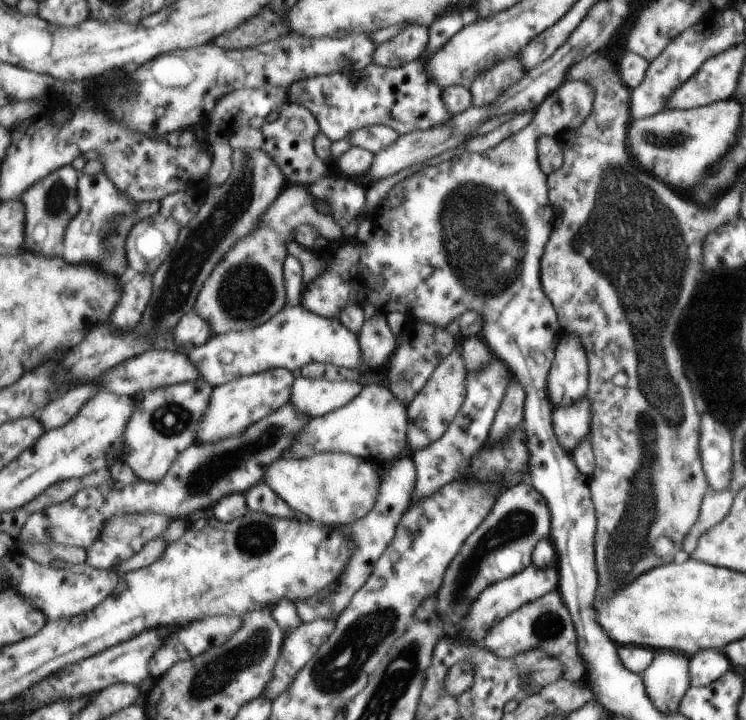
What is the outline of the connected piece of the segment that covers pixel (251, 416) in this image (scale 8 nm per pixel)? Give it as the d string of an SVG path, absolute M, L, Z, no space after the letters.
M280 368L216 387L211 405L201 423L201 442L216 443L246 433L250 426L281 410L293 400L296 380L296 376L289 369Z

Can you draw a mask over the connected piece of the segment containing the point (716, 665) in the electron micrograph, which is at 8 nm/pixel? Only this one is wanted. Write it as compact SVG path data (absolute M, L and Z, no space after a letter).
M704 650L704 654L694 654L690 660L691 687L708 686L719 680L730 666L730 662L718 650Z

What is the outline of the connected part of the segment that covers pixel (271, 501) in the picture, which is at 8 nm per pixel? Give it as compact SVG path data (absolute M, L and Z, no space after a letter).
M266 480L247 493L247 502L251 511L261 511L280 518L300 517L302 519L304 517L277 495Z

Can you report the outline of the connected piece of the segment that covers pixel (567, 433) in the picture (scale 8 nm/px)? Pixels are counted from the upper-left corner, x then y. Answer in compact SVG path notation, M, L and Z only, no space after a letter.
M586 396L566 408L556 408L555 432L560 434L560 440L568 452L588 436L590 416L590 400Z

